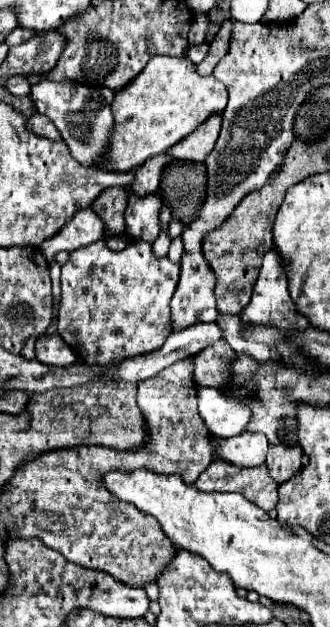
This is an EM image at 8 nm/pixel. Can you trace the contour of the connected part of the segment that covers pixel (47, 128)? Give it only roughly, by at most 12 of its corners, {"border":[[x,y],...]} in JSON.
{"border":[[40,114],[28,120],[28,128],[38,136],[60,140],[60,132]]}

